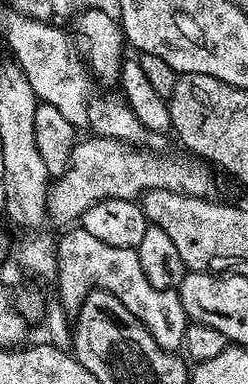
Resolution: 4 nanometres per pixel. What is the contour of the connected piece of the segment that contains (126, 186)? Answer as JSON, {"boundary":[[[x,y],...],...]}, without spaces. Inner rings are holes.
{"boundary":[[[89,136],[86,139],[86,142],[78,141],[74,145],[69,169],[49,188],[47,218],[50,223],[58,222],[61,228],[84,218],[87,208],[97,206],[105,198],[133,200],[147,190],[170,190],[194,196],[210,193],[208,176],[177,158],[164,158],[164,153],[134,148],[115,138]]]}

